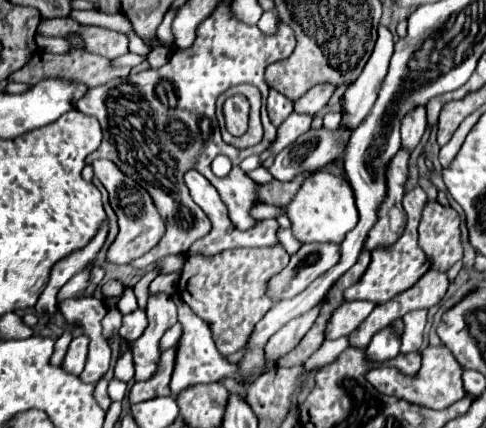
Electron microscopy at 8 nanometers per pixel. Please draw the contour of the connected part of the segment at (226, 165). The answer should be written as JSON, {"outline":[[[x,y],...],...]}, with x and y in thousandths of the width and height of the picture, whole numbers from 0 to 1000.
{"outline":[[[444,364],[444,374],[436,379],[436,402],[444,411],[465,411],[477,397],[477,379],[465,364]]]}

